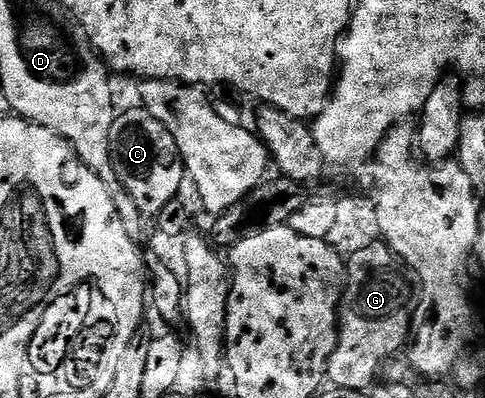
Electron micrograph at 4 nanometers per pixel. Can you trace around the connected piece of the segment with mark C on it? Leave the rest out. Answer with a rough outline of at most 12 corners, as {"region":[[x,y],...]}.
{"region":[[120,111],[111,164],[141,215],[186,185],[175,136],[151,112]]}

